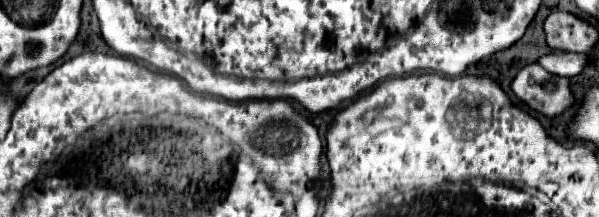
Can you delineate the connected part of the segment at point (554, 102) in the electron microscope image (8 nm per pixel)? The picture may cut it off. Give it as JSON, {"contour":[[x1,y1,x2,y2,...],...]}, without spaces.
{"contour":[[529,64,521,68,511,82,511,88,519,100,545,116,559,116,575,104,571,80,549,74,539,64]]}

